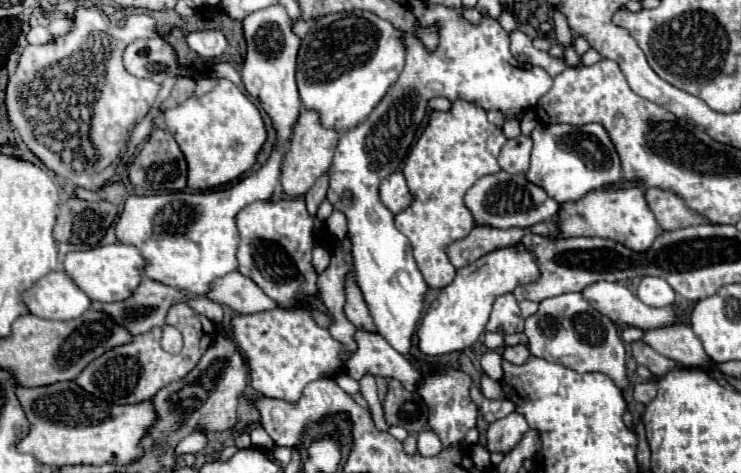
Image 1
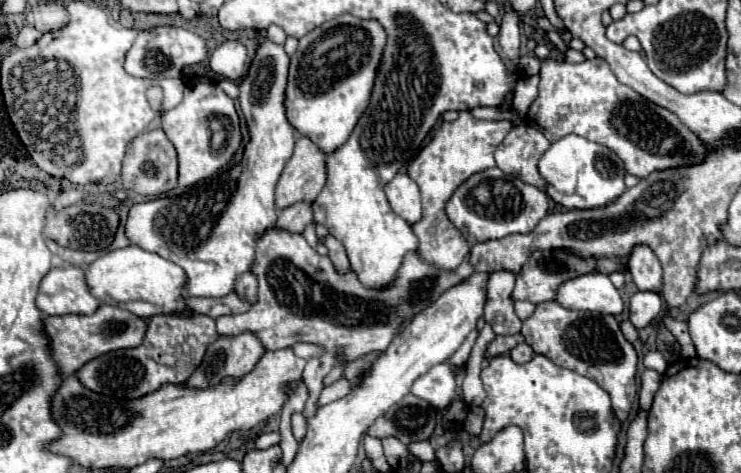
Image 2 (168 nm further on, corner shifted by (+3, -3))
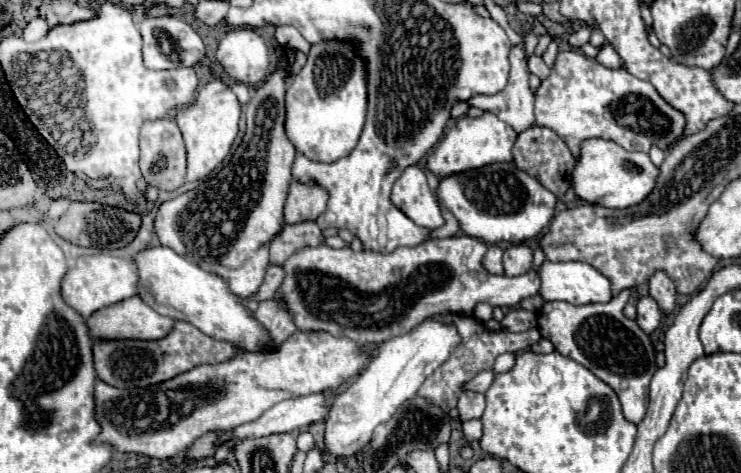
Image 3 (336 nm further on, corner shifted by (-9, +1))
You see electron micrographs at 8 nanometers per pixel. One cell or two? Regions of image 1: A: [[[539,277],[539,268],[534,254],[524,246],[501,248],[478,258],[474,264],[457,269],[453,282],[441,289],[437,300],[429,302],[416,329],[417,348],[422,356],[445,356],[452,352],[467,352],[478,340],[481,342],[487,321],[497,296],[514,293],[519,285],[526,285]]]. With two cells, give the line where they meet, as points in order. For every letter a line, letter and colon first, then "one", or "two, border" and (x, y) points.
A: one

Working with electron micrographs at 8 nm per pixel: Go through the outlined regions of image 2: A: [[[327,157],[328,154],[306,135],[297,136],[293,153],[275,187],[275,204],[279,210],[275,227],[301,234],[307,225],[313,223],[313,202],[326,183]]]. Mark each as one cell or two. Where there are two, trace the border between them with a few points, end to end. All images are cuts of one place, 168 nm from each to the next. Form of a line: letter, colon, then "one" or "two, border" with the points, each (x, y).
A: two, border (312, 202), (300, 200), (279, 210)

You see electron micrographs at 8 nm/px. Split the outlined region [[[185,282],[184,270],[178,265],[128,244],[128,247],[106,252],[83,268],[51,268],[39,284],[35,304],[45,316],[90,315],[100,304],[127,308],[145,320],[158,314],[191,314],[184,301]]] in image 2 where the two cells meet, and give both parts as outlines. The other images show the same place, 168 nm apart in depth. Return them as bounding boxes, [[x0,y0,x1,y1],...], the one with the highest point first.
[[83,244,191,320],[36,268,101,316]]

